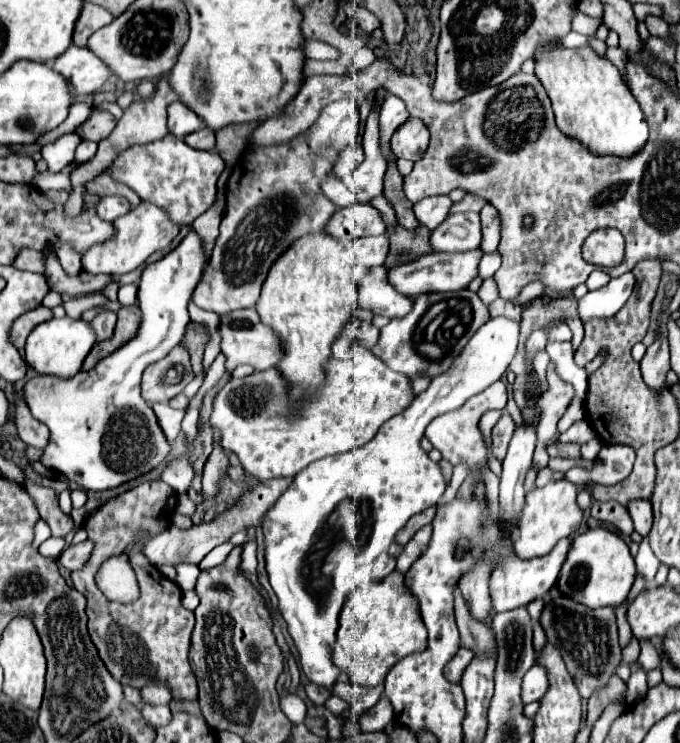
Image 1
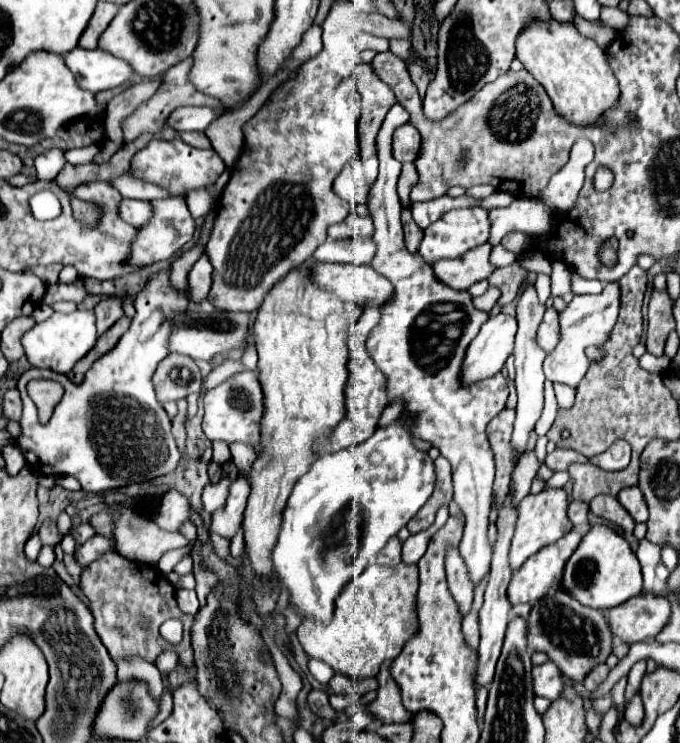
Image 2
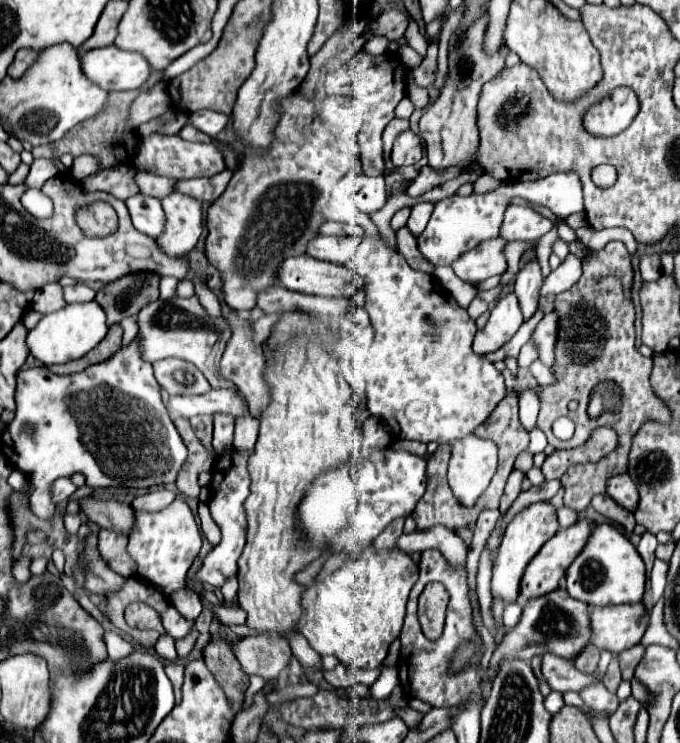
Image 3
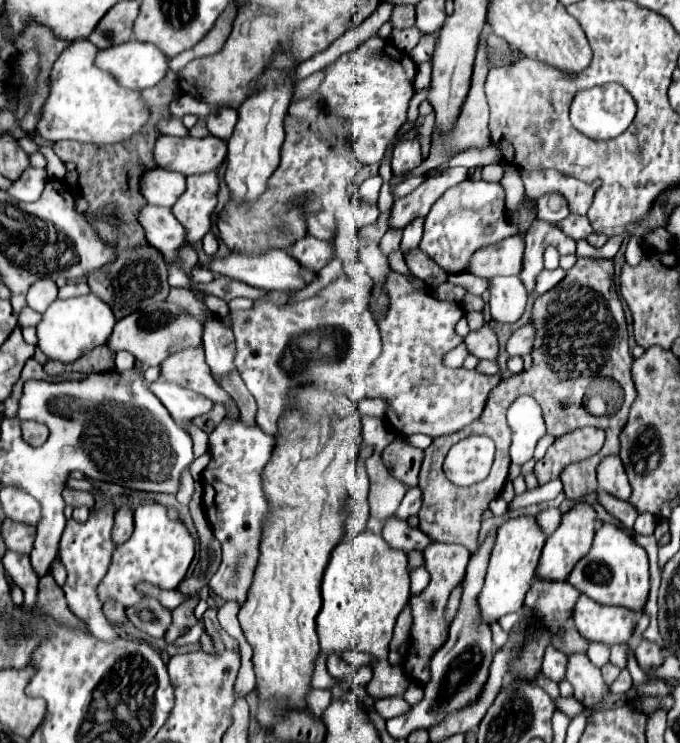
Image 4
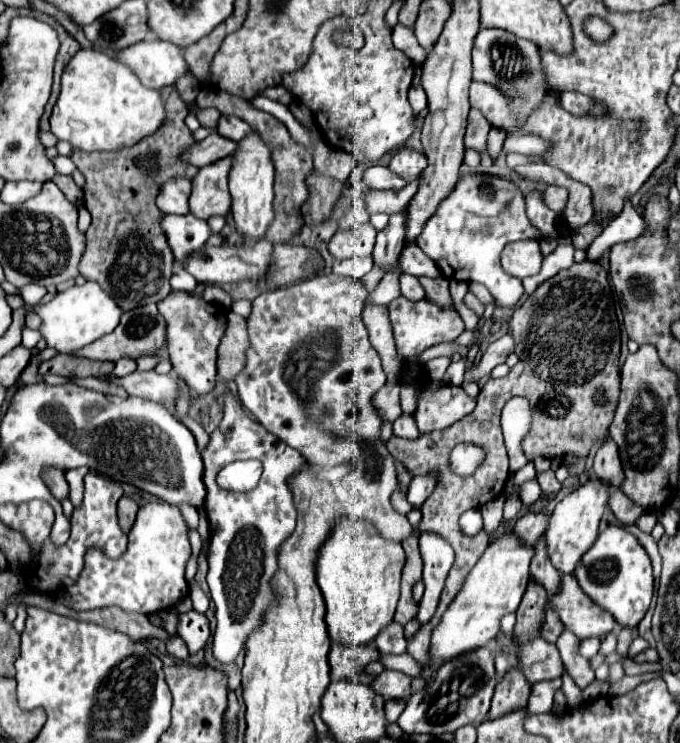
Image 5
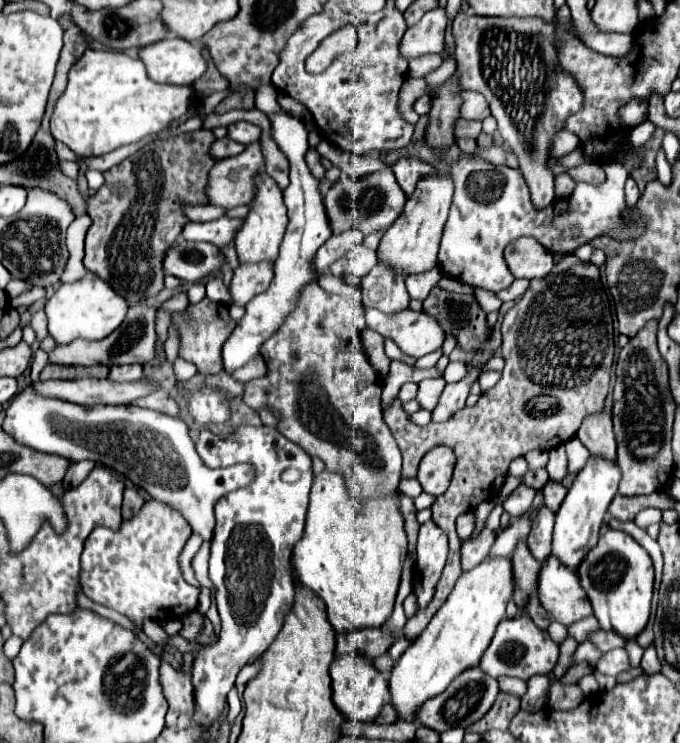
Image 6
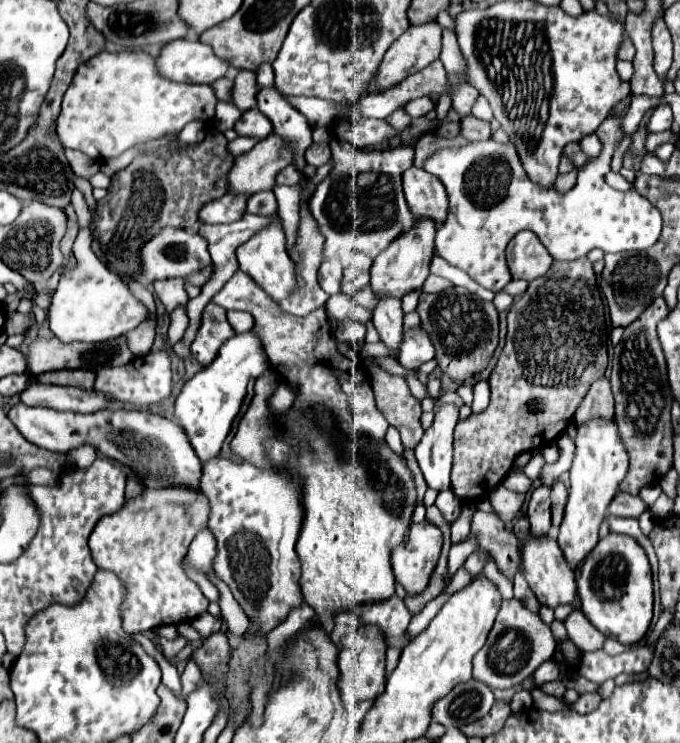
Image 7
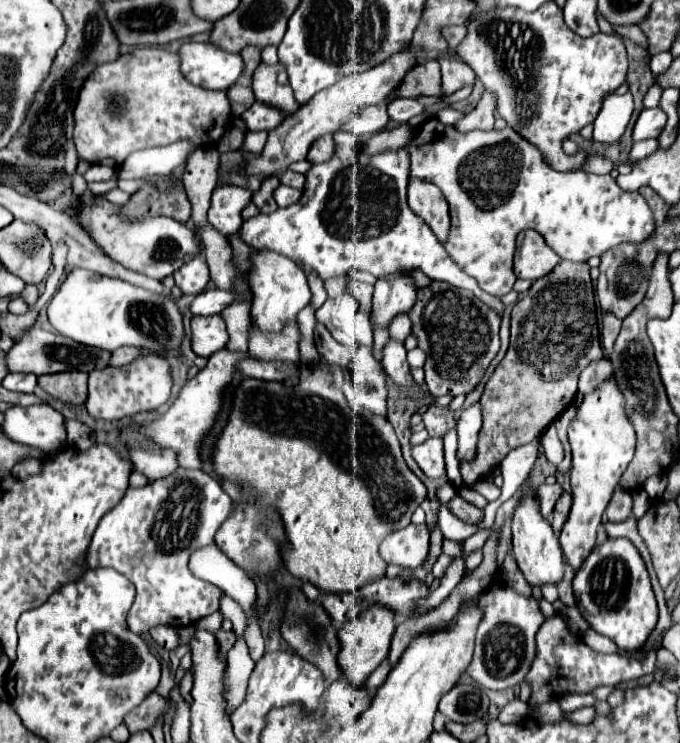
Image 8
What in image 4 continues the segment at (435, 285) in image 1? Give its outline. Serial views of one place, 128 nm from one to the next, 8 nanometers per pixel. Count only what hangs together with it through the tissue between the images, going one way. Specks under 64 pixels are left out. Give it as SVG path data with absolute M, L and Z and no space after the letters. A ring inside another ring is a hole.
M510 236L508 240L502 240L500 244L482 248L472 258L472 264L468 266L468 272L492 278L492 276L518 276L524 264L524 238L522 236Z

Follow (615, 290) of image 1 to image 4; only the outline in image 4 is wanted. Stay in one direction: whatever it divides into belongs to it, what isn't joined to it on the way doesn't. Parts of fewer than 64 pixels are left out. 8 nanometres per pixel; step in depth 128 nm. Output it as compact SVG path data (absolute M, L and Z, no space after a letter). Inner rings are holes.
M530 324L518 328L506 342L506 352L508 356L522 356L528 354L532 348L532 336L534 336L534 328Z

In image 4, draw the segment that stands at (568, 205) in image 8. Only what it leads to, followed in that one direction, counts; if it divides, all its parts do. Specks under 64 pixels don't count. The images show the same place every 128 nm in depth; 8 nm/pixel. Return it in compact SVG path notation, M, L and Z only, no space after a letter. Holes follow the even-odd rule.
M468 178L448 188L448 192L444 192L440 200L436 200L430 214L424 218L424 236L420 250L430 256L440 268L444 268L446 274L460 274L468 268L470 258L476 250L498 244L504 238L516 234L520 234L520 228L512 220L512 216L506 214L502 184ZM496 276L488 280L488 284L492 318L504 324L516 322L522 316L528 298L522 280L518 276Z

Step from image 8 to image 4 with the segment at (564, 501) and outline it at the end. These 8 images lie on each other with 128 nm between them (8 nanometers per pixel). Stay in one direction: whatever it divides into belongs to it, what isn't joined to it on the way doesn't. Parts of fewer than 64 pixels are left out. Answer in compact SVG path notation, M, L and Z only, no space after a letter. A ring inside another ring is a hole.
M578 428L570 434L564 434L554 440L548 448L544 460L536 462L534 474L538 484L544 486L546 482L560 476L562 468L570 462L578 462L596 454L604 444L604 430L598 428Z

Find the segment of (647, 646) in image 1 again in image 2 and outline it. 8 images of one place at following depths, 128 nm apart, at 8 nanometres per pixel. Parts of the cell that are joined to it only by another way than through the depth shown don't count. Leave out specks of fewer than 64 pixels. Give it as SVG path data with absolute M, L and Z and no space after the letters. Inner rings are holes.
M640 660L640 662L636 662L636 664L632 666L632 670L630 670L630 674L628 674L626 694L624 694L624 708L626 708L626 704L634 698L634 694L640 690L640 680L642 680L644 672L646 672L646 660Z

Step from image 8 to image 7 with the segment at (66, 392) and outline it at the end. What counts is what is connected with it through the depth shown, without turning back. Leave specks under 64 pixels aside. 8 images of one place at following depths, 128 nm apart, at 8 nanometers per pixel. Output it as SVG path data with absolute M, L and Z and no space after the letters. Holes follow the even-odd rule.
M58 370L58 372L44 372L36 376L40 384L56 384L56 386L74 386L82 390L92 390L94 372L90 370Z

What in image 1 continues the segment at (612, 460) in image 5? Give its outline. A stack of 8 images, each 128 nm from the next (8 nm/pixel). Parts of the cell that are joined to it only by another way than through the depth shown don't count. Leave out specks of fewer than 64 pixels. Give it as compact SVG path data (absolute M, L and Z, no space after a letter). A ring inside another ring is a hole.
M630 500L626 508L634 520L634 530L646 536L652 528L652 504L648 500Z

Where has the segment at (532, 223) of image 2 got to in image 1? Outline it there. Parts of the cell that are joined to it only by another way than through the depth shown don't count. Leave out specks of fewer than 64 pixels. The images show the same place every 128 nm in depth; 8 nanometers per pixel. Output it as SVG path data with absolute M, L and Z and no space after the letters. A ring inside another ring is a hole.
M486 204L480 210L482 218L482 244L480 248L484 252L494 252L500 242L500 214L492 204Z

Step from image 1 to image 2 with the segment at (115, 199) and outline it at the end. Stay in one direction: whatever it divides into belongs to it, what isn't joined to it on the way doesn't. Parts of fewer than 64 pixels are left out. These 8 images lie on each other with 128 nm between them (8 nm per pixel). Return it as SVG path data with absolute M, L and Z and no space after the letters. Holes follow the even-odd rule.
M122 200L120 202L120 216L124 222L132 224L134 228L142 228L152 220L152 204L144 200Z

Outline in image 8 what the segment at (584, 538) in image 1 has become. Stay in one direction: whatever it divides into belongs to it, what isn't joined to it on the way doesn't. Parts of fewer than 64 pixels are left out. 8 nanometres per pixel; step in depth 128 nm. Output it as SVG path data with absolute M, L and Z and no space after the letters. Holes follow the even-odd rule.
M608 538L592 550L588 560L576 570L574 598L584 620L596 632L614 640L622 652L642 650L658 622L658 604L644 560L632 542L624 538Z

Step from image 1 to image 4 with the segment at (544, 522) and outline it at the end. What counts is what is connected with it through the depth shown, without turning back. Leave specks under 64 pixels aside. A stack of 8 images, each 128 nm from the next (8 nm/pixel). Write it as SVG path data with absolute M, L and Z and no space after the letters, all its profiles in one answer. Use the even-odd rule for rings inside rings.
M534 516L510 518L498 528L494 548L488 560L484 588L476 598L480 614L482 614L482 622L492 626L494 622L498 622L500 616L508 612L518 612L524 606L524 596L530 590L530 584L534 580L534 572L538 566L544 540L546 536L540 532L540 528L536 528Z

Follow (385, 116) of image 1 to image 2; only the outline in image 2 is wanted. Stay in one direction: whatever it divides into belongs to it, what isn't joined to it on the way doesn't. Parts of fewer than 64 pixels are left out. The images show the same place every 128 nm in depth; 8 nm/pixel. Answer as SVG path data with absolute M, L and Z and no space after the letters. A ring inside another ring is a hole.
M394 104L376 138L380 174L370 188L368 200L368 210L372 212L374 220L372 242L376 244L376 254L370 260L370 266L392 282L394 292L390 300L380 306L382 316L368 334L366 350L380 372L386 376L388 400L402 400L404 410L400 418L406 420L410 416L410 434L436 446L440 454L452 464L454 502L466 518L460 552L464 554L472 582L478 584L490 570L492 560L486 532L492 502L494 452L486 438L486 424L504 408L508 386L500 372L492 378L470 384L460 380L466 348L478 334L480 326L488 320L488 314L472 306L472 296L468 292L448 288L444 282L440 282L434 276L432 266L424 264L420 254L410 254L404 248L404 234L400 224L402 206L396 194L396 182L402 164L392 158L390 144L394 130L408 120L408 112L400 104Z

